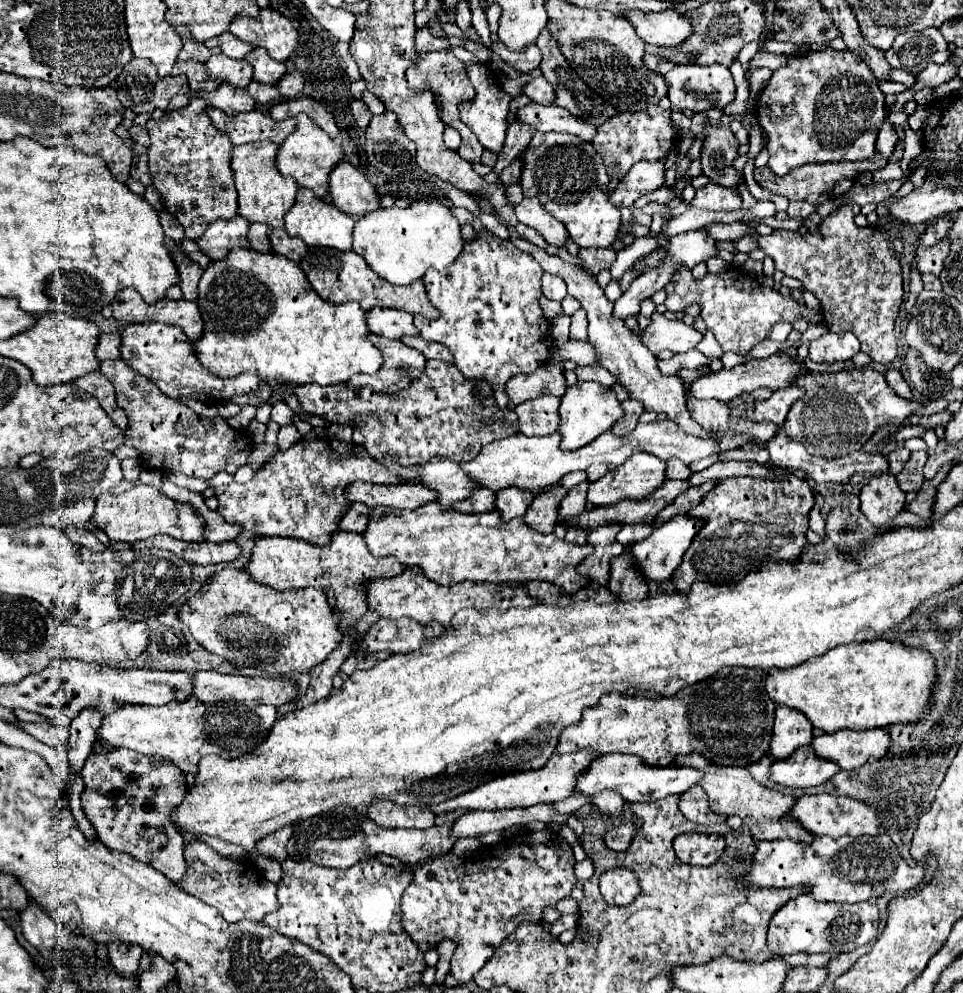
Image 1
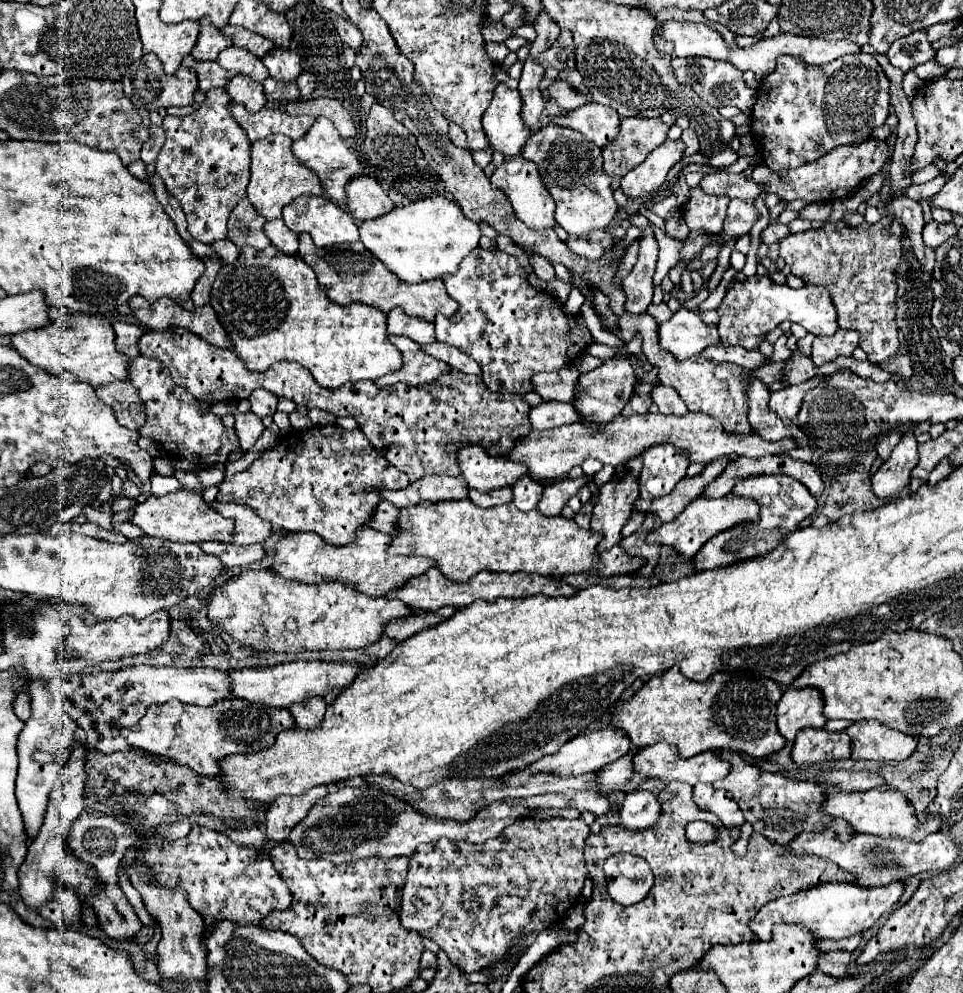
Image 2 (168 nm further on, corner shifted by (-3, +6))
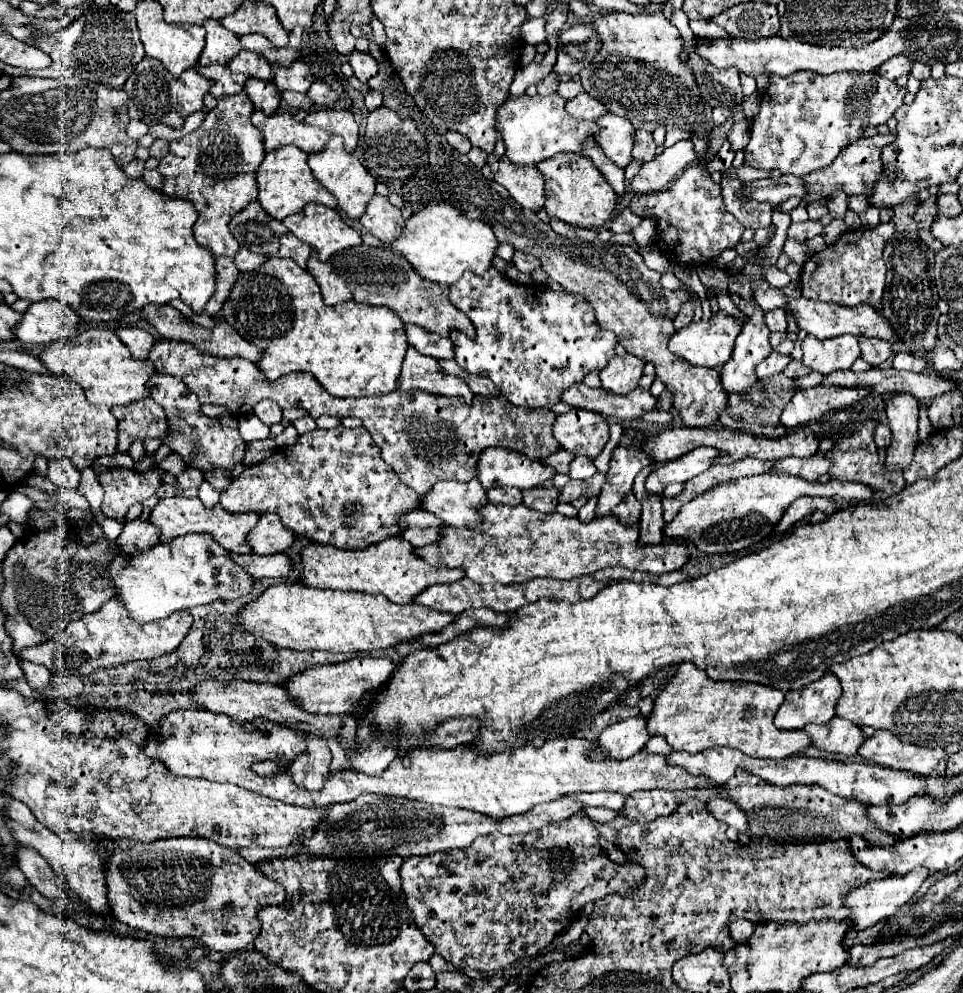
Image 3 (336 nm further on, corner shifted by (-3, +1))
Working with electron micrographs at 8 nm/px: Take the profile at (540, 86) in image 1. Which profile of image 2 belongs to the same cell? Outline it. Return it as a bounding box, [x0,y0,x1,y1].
[547,81,587,111]

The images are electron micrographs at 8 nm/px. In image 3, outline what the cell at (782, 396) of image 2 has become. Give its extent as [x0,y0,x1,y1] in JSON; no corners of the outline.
[781,386,869,430]

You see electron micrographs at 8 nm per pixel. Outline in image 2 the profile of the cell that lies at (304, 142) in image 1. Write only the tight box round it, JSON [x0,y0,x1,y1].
[291,117,363,203]

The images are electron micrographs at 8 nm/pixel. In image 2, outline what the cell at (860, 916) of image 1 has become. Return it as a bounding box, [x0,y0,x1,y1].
[751,881,903,941]

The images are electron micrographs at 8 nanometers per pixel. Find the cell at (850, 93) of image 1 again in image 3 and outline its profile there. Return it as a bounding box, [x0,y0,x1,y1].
[743,72,907,176]

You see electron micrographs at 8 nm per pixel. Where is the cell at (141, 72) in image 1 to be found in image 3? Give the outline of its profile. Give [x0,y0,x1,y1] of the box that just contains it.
[125,58,209,128]

